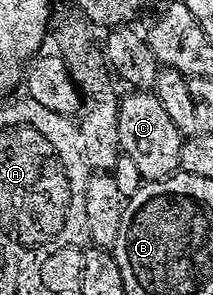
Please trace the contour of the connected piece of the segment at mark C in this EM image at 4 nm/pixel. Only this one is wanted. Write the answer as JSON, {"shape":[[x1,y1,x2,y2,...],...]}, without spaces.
{"shape":[[129,90,126,93,126,96,120,97,117,105,120,151,129,156,131,162,135,162,142,181,164,180,178,171,182,134,152,91]]}

